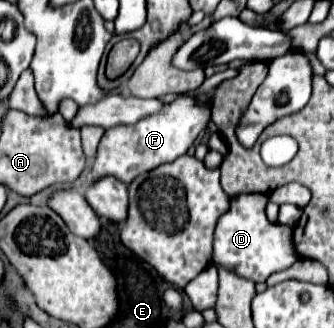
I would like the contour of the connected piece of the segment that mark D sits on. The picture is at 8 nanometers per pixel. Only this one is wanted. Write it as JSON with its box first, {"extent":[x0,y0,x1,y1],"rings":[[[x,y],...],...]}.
{"extent":[213,193,297,283],"rings":[[[259,193],[231,197],[229,211],[221,217],[215,229],[213,259],[219,265],[233,269],[237,275],[251,279],[255,283],[265,281],[271,273],[287,269],[297,261],[297,251],[293,247],[293,229],[287,225],[271,223],[265,215],[265,205],[269,197]]]}

